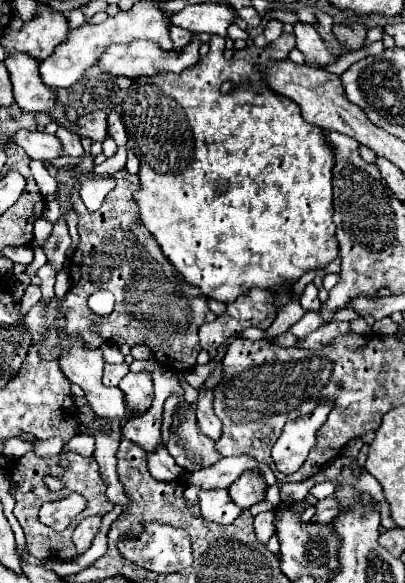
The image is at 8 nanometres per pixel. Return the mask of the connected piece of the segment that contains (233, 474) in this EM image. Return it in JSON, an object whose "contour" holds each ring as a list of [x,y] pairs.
{"contour":[[[227,457],[221,459],[219,463],[207,467],[207,469],[199,469],[191,475],[187,475],[185,485],[195,485],[201,487],[203,491],[207,489],[229,489],[229,485],[239,479],[239,475],[247,469],[255,469],[257,463],[251,457]]]}

